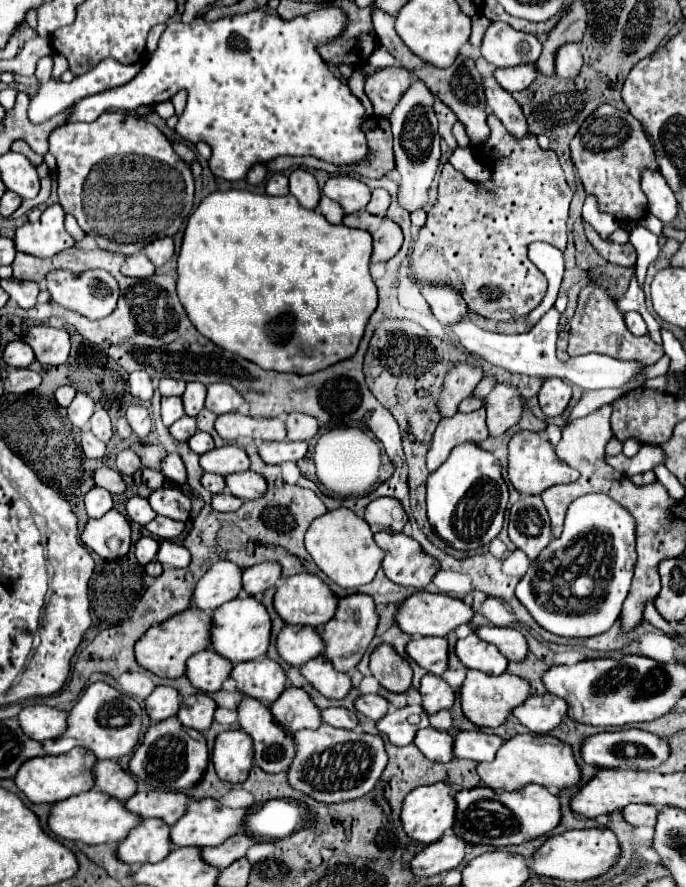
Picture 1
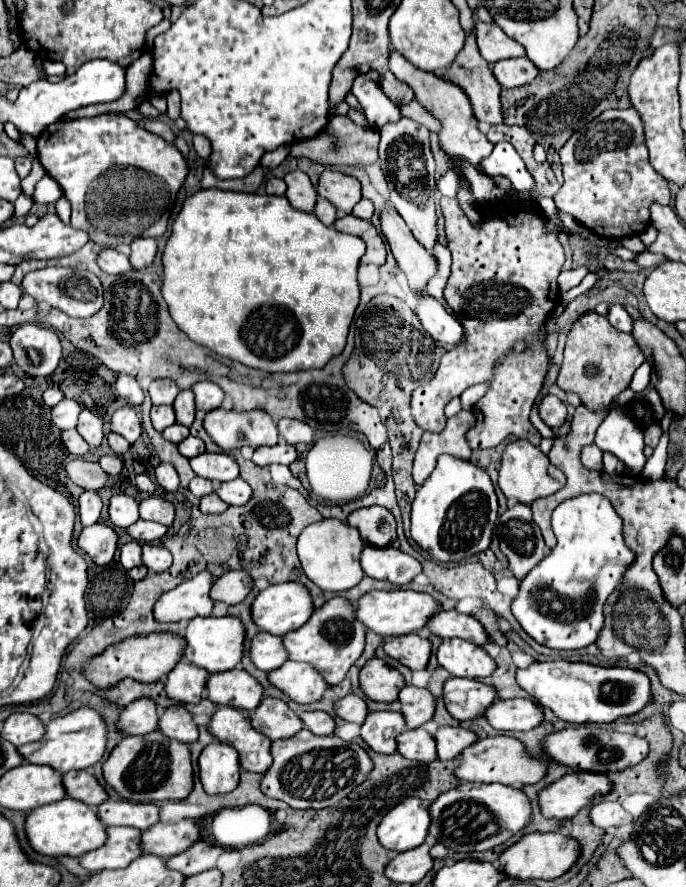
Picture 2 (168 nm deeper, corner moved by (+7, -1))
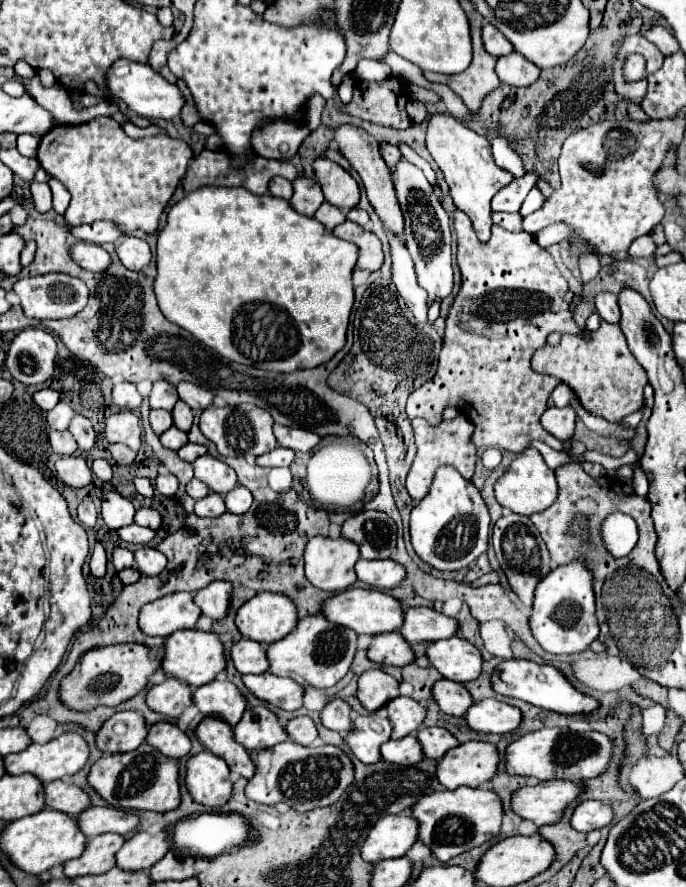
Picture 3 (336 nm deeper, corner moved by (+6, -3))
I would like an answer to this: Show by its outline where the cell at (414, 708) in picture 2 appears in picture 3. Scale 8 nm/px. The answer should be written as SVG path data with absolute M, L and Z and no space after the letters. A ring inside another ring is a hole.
M398 696L388 702L388 718L394 726L392 738L404 738L408 734L414 734L418 726L424 722L426 708L408 696Z

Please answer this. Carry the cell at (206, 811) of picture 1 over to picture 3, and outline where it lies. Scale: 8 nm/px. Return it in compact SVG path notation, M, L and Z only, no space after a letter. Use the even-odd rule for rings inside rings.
M136 832L116 854L116 866L122 870L150 870L172 848L168 832Z

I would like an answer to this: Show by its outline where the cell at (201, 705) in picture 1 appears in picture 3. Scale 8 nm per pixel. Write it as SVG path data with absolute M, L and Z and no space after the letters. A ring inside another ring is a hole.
M166 720L150 726L146 742L170 758L182 758L192 748L192 742L186 736L186 732L180 730L174 722L166 722Z

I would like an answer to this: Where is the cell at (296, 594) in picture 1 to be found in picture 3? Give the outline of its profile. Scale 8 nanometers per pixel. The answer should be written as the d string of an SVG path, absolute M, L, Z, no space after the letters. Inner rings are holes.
M258 592L236 612L238 630L260 644L272 644L298 626L298 610L286 594Z

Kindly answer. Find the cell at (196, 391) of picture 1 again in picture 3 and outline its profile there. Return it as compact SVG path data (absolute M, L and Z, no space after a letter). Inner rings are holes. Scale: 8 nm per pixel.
M182 400L176 402L176 406L172 410L172 418L174 418L174 426L176 428L180 428L184 432L190 430L190 426L192 426L192 410Z

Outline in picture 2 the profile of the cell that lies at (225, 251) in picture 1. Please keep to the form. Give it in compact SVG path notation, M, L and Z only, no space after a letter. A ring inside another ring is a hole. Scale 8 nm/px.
M217 188L199 190L183 202L183 206L171 226L171 236L163 248L161 294L169 306L169 314L175 320L175 324L193 342L211 348L219 356L231 358L231 360L241 362L251 368L259 368L263 372L297 372L297 370L323 368L333 356L339 356L339 352L343 352L343 348L345 348L349 324L351 324L355 308L359 304L357 266L359 266L359 258L363 256L363 252L365 252L365 244L357 236L351 236L345 232L335 232L335 228L329 228L323 222L319 222L317 216L291 208L291 204L285 196L247 194L247 192L217 190Z

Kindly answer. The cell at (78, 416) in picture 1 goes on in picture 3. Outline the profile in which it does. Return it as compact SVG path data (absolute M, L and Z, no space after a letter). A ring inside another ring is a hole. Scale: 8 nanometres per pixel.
M60 400L58 406L54 406L54 408L48 412L46 420L48 420L48 426L50 426L52 430L66 430L66 428L70 426L70 420L74 418L74 414L76 414L76 412L70 408L70 404L64 402L64 400Z

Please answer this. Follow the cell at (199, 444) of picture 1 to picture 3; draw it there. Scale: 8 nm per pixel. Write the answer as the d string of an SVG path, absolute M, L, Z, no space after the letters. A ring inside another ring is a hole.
M188 442L186 446L182 446L178 450L178 456L184 460L184 462L194 462L198 456L204 456L208 452L208 448L204 444L192 444Z

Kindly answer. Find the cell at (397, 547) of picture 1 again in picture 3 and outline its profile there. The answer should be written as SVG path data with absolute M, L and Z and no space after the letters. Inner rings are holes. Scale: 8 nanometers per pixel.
M360 558L356 562L354 570L358 574L358 580L362 580L364 584L374 586L378 590L396 588L406 578L404 566L400 566L392 558L386 558L386 560L362 560Z

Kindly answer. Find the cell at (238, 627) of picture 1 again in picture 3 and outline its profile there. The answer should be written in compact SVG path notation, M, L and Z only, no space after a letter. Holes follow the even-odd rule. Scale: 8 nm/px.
M192 628L192 630L178 630L168 636L164 646L164 660L162 660L162 670L168 676L174 676L198 688L202 684L212 682L224 668L226 668L224 644L216 632L200 632Z

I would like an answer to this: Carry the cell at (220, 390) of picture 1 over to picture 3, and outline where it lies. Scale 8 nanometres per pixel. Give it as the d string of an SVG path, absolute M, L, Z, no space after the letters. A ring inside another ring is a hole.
M180 382L176 388L180 400L184 400L192 410L206 410L214 400L214 394L210 390L196 386L192 382Z

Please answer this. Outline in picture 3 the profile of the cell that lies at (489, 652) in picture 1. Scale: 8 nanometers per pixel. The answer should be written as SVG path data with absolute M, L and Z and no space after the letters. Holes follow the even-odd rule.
M448 638L430 644L428 648L430 664L454 682L470 682L482 674L482 654L480 650L464 638Z

